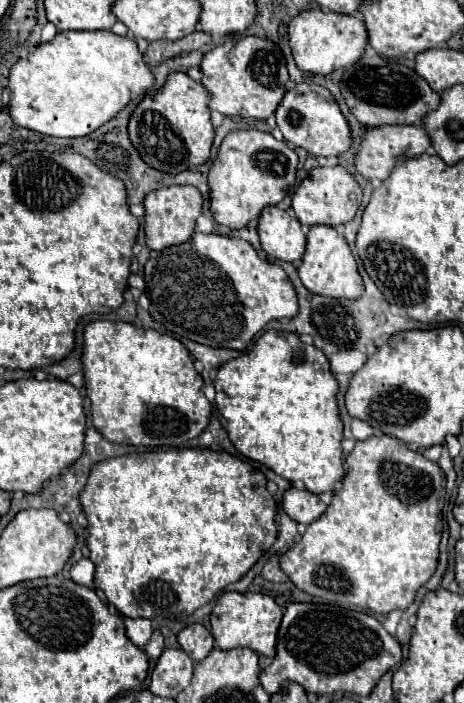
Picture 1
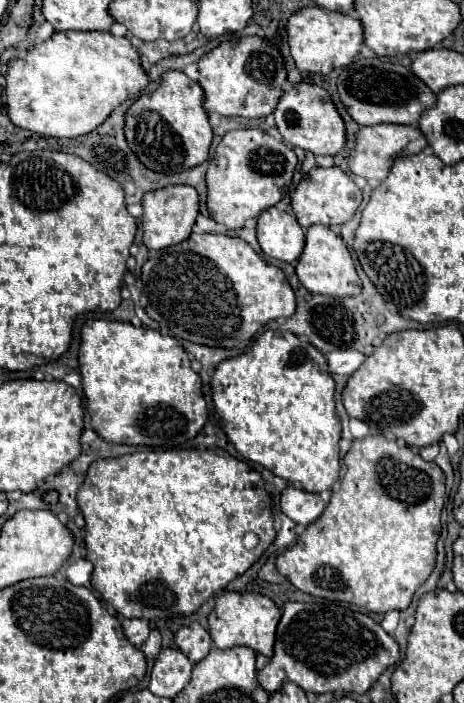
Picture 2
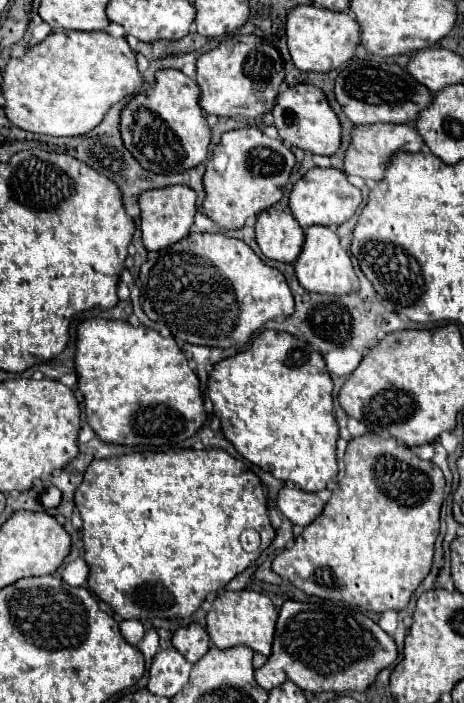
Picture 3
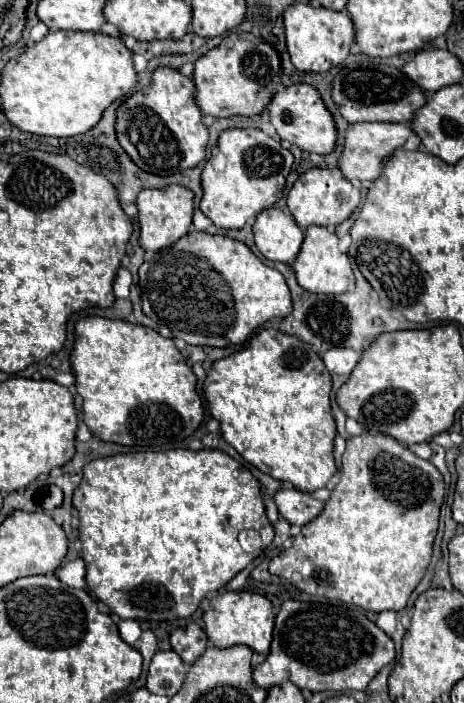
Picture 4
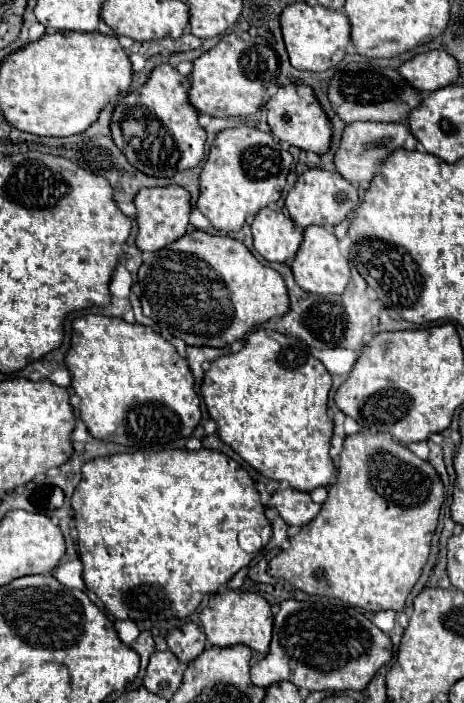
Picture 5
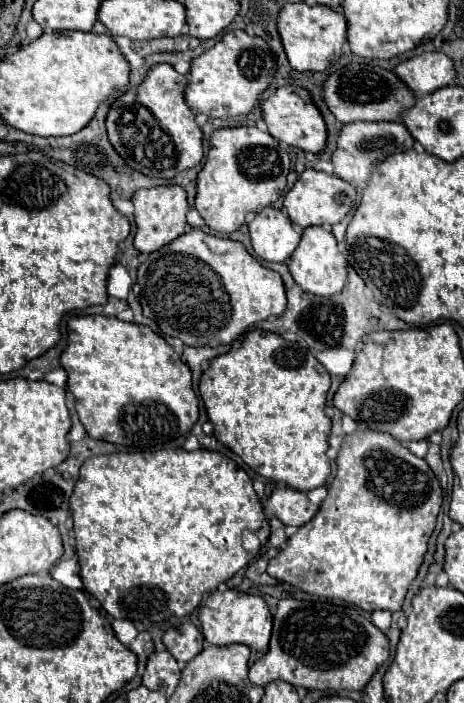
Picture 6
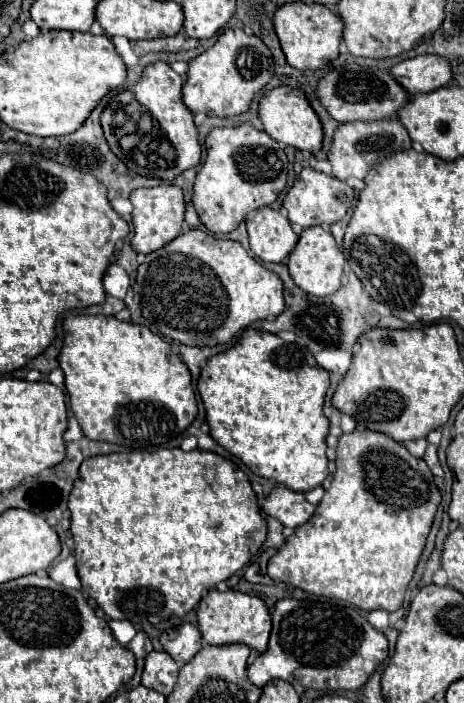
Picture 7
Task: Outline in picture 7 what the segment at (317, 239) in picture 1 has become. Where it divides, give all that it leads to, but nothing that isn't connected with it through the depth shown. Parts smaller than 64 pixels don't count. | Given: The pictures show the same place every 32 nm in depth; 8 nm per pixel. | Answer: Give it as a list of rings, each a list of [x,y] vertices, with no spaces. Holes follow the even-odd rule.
[[[322,226],[304,228],[298,244],[294,246],[290,258],[288,258],[288,270],[296,286],[300,286],[304,292],[314,296],[330,296],[336,292],[342,284],[342,272],[344,272],[344,254],[338,250],[332,234],[324,230]]]

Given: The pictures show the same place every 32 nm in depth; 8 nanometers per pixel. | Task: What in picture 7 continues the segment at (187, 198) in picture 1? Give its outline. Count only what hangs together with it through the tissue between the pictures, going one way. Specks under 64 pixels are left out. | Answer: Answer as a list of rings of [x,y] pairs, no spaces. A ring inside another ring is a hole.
[[[156,186],[156,188],[138,188],[130,194],[130,202],[134,206],[132,210],[132,224],[134,224],[134,238],[132,238],[132,250],[150,254],[162,246],[166,246],[170,240],[174,240],[184,226],[184,194],[178,186]]]

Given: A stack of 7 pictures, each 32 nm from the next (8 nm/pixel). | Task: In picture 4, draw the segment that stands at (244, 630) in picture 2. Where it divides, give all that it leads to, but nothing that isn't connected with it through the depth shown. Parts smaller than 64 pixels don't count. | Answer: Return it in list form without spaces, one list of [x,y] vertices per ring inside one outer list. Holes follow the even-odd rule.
[[[220,592],[210,600],[210,608],[202,616],[204,632],[208,640],[218,648],[228,648],[236,644],[244,644],[260,654],[268,654],[272,642],[272,628],[274,628],[274,612],[268,598],[254,594],[254,592]]]

